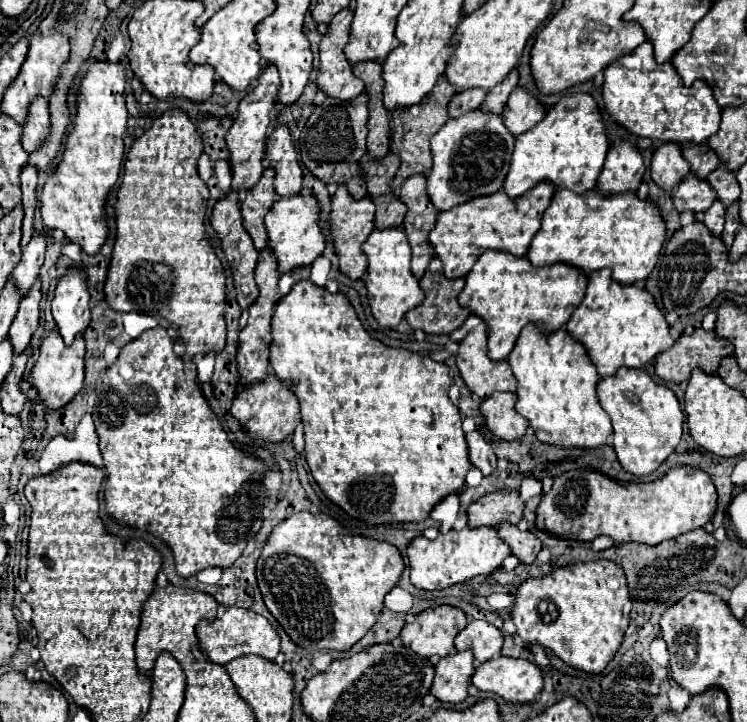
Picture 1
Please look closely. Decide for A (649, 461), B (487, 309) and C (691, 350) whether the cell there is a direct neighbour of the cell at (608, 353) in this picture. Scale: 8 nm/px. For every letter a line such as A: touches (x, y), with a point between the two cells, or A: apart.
A: touches (622, 368)
B: touches (579, 303)
C: touches (663, 351)

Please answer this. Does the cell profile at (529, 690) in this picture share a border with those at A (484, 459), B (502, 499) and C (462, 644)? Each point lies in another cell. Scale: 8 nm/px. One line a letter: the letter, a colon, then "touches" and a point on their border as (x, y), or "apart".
A: apart
B: apart
C: touches (489, 659)

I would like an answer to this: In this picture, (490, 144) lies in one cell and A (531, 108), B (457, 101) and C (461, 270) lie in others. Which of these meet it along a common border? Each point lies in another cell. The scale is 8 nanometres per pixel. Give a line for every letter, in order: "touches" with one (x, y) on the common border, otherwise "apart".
A: touches (505, 127)
B: touches (464, 114)
C: touches (469, 199)

